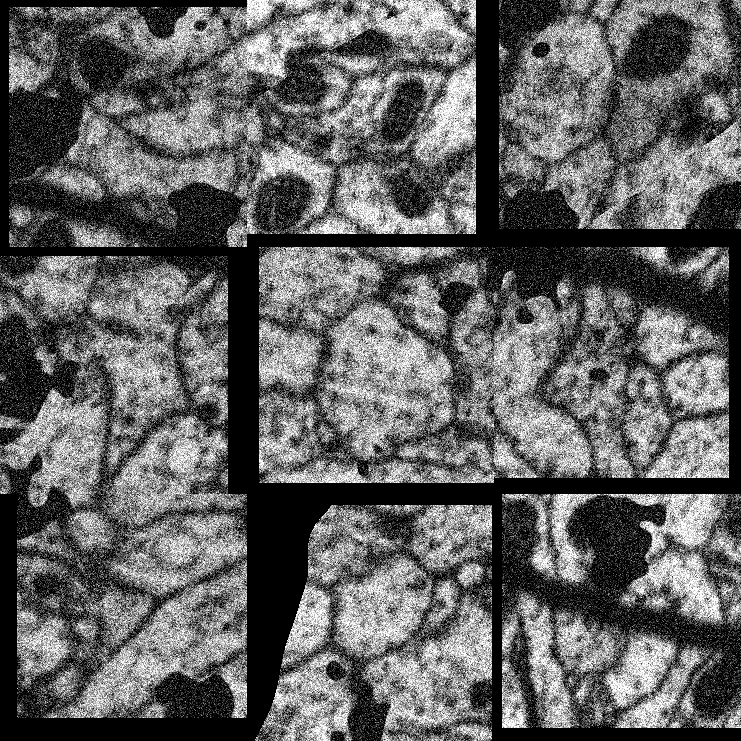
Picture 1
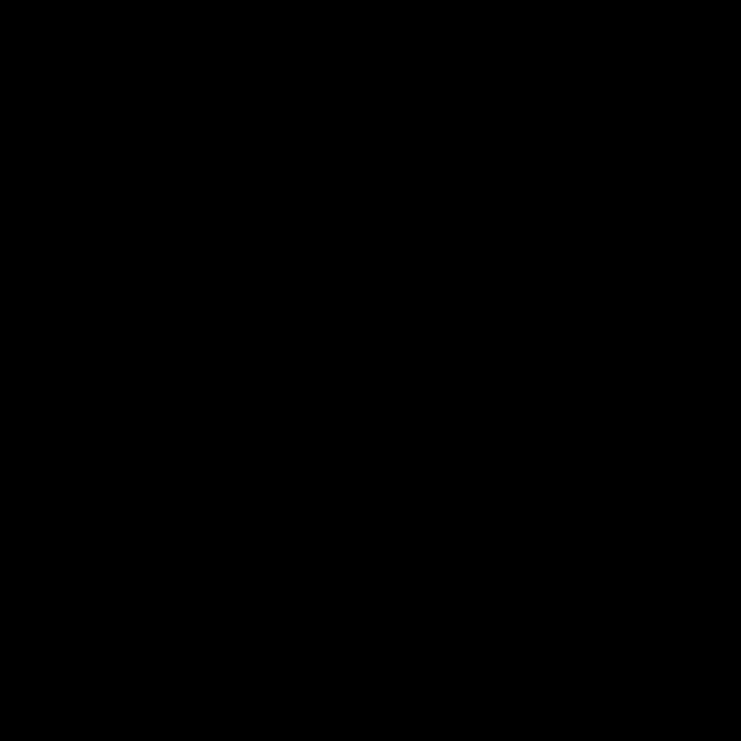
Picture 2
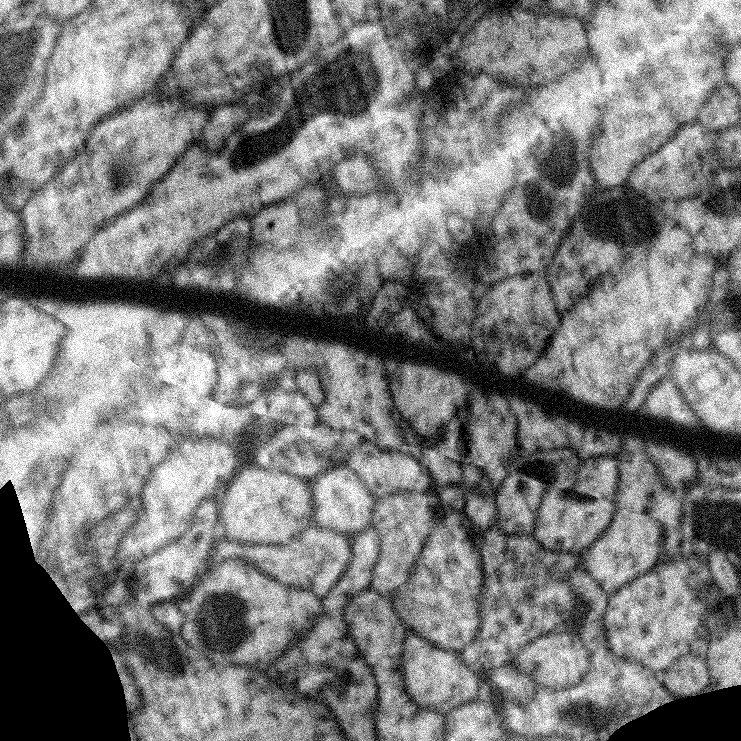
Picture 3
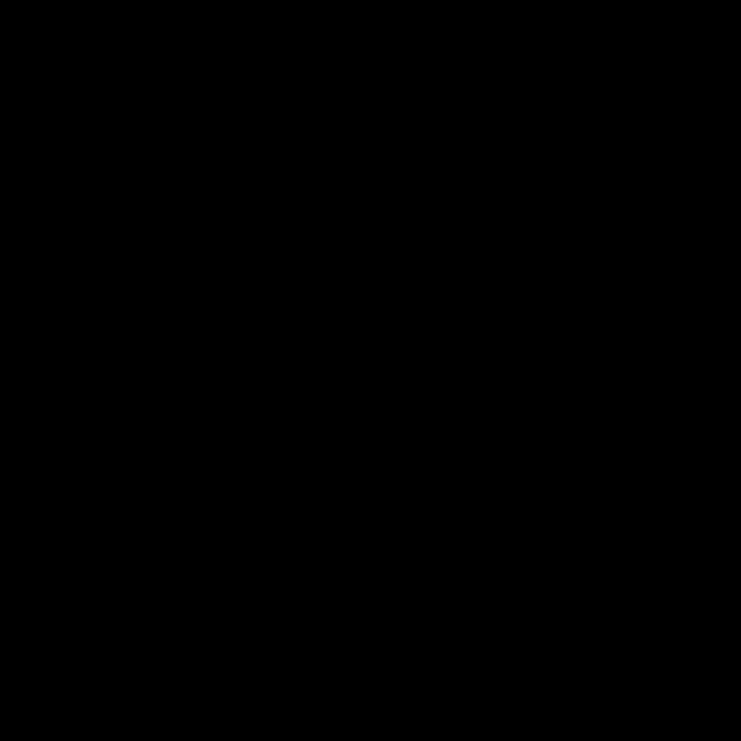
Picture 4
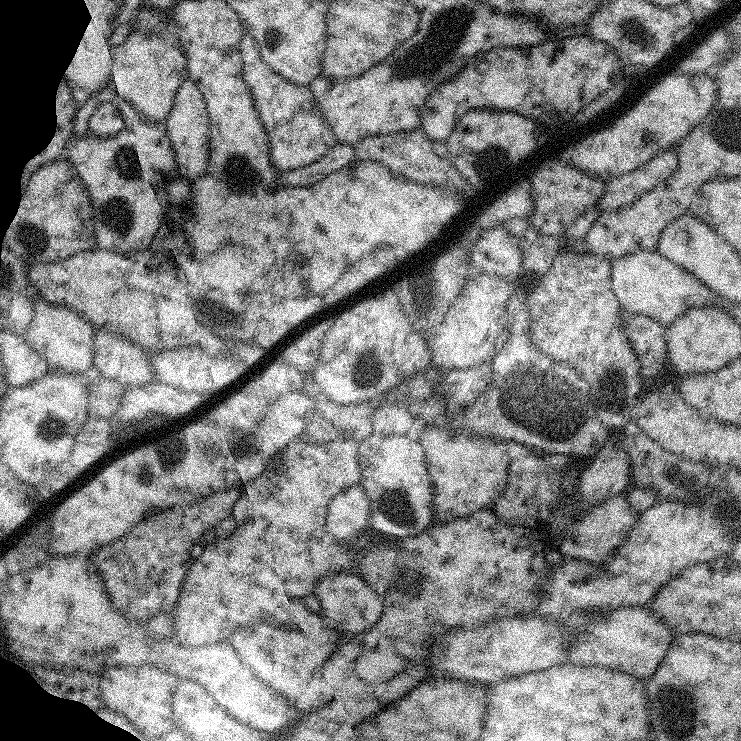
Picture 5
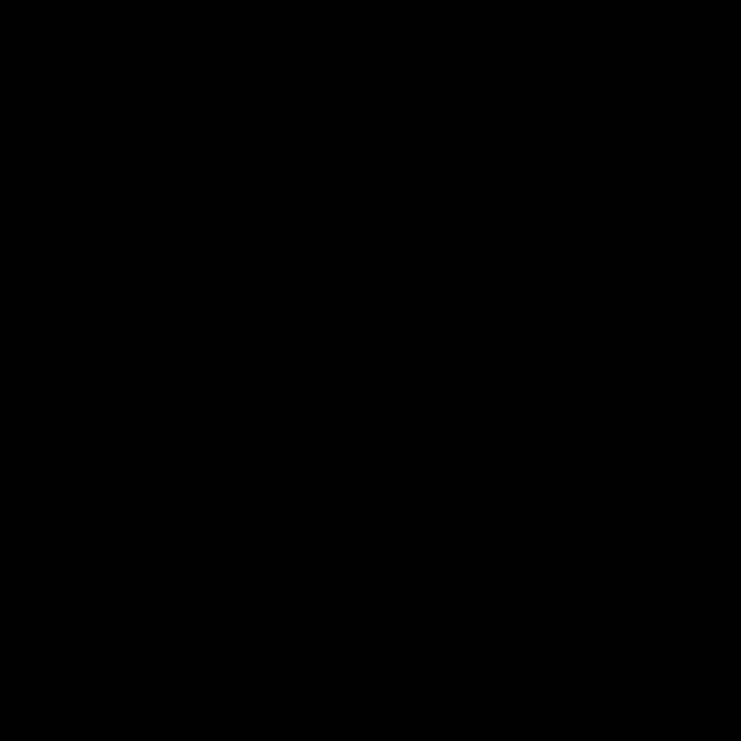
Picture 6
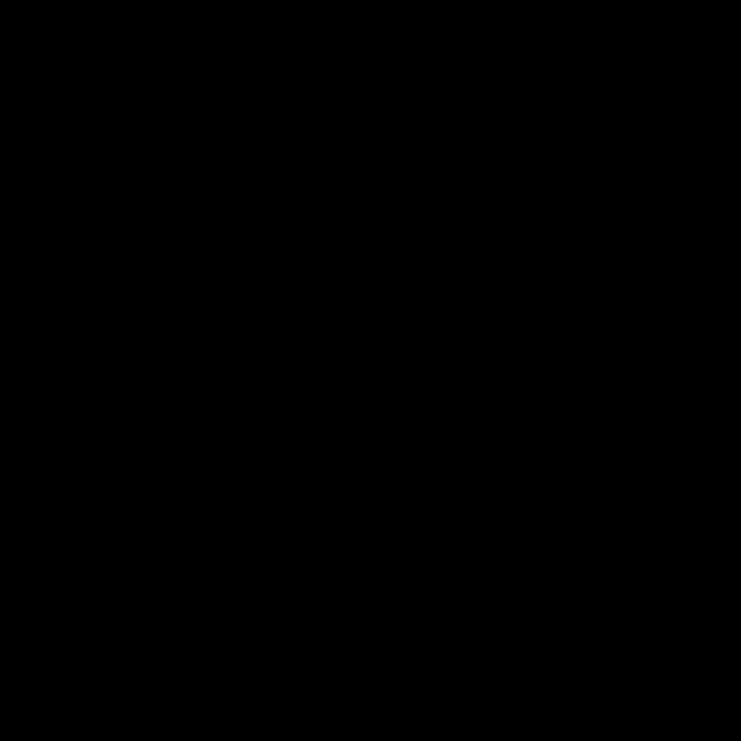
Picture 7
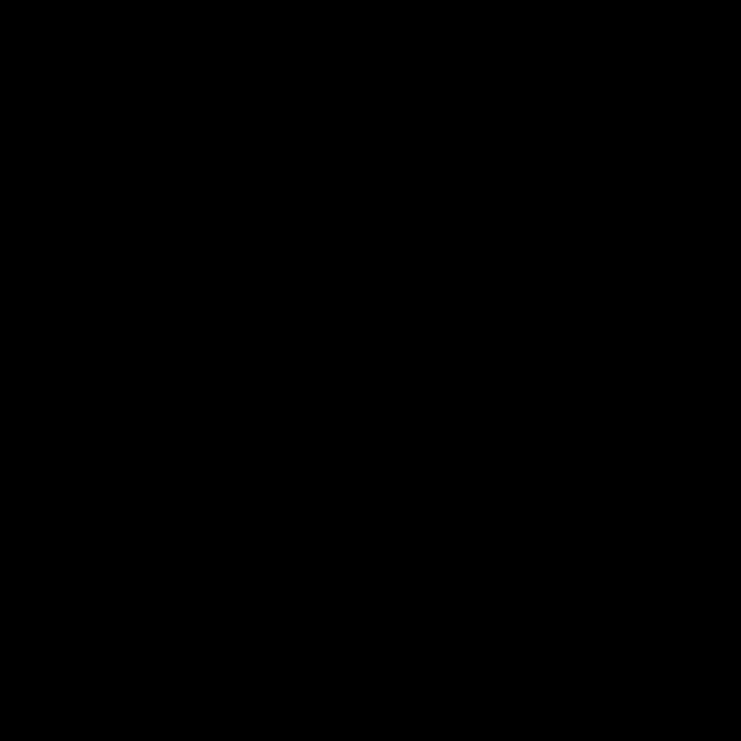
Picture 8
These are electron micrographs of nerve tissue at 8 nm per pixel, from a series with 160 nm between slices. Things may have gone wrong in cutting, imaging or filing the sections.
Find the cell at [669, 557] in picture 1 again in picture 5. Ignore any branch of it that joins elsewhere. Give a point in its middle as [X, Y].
[147, 71]

